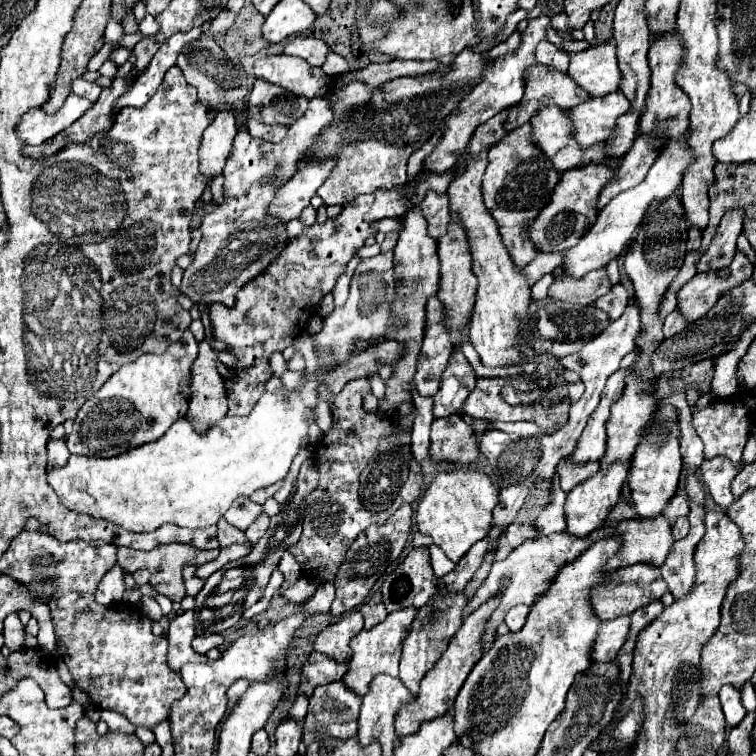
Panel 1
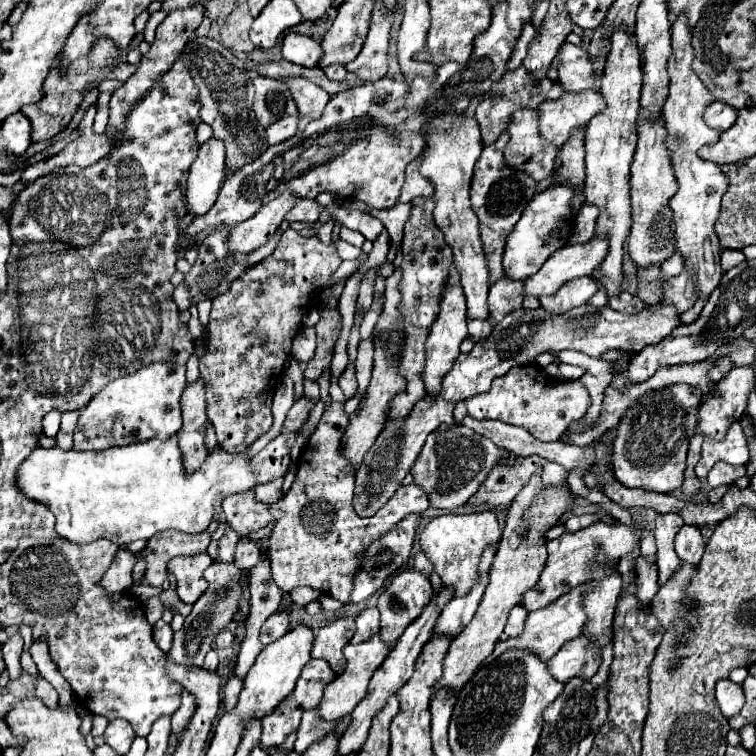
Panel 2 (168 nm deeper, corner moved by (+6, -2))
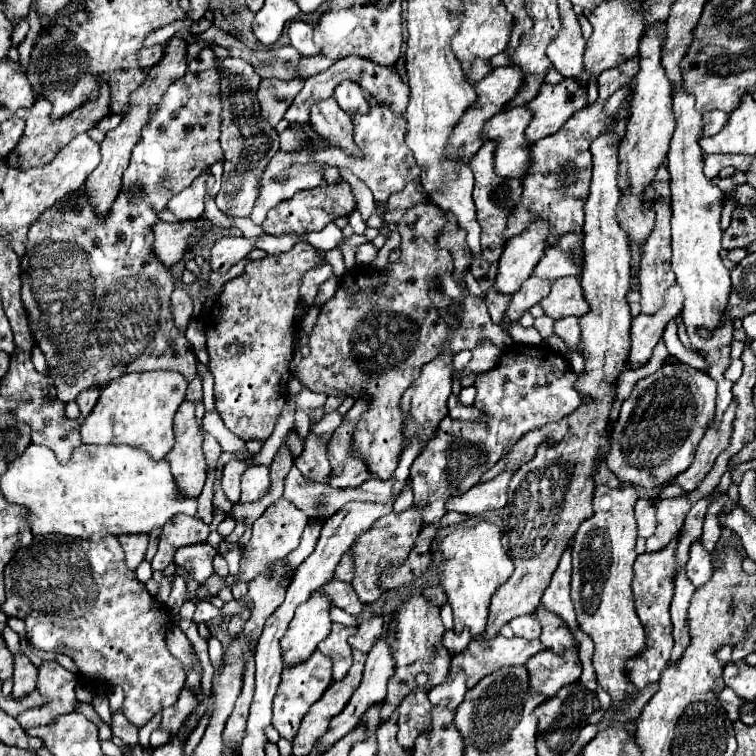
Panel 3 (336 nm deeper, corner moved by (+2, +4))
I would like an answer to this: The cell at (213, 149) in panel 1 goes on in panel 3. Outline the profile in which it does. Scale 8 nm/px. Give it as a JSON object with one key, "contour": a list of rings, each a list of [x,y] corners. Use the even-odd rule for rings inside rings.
{"contour":[[[203,172],[199,178],[195,178],[195,182],[185,188],[181,194],[173,196],[169,202],[167,202],[167,210],[171,210],[175,214],[177,220],[195,220],[203,214],[205,210],[205,188],[207,188],[207,176],[209,172]]]}

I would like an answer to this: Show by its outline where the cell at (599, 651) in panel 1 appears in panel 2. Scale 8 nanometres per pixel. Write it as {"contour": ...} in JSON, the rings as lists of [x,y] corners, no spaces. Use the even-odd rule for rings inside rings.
{"contour":[[[579,636],[557,652],[549,660],[549,670],[559,682],[567,682],[571,678],[593,678],[601,666],[601,648],[593,644],[591,638]]]}

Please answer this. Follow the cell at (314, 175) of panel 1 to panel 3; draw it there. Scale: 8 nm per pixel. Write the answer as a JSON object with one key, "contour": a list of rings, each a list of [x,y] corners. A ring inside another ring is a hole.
{"contour":[[[231,236],[231,238],[221,238],[215,242],[209,258],[209,268],[215,272],[229,272],[231,266],[235,266],[239,260],[243,260],[255,246],[255,240],[245,238],[245,236]]]}

